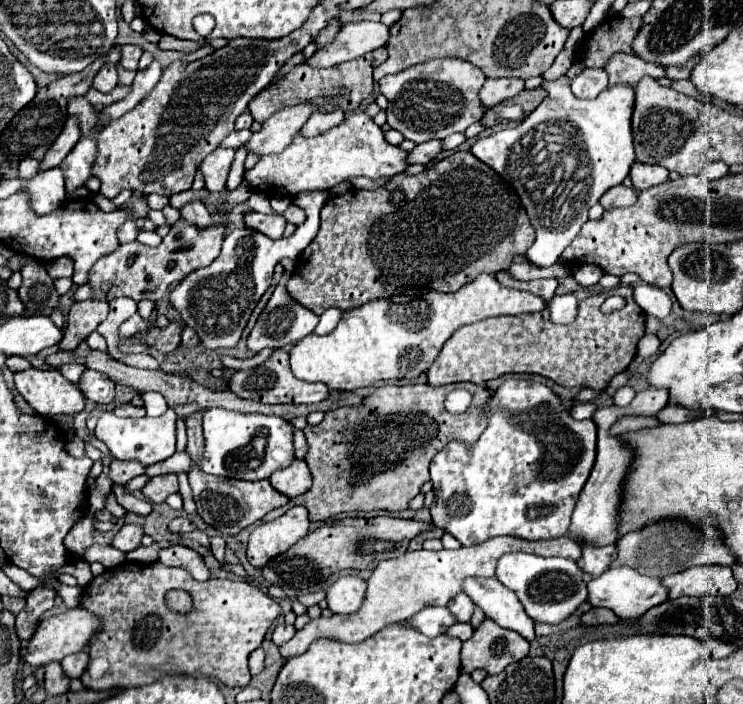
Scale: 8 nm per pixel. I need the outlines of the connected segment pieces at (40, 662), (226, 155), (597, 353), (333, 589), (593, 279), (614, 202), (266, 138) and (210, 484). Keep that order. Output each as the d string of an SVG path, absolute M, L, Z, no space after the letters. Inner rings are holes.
M72 608L66 614L56 614L56 616L44 618L38 624L34 636L28 640L28 648L26 648L24 660L30 666L36 666L36 668L38 666L46 666L46 664L50 664L54 660L60 662L64 656L80 652L88 644L88 640L92 638L92 634L98 632L98 630L100 630L100 620L94 614L86 612L84 608Z
M216 148L202 162L202 174L206 180L206 188L212 192L222 192L226 188L226 178L230 172L230 164L234 160L232 148Z
M508 272L496 274L500 282L512 282L512 286L524 286L524 284L542 284L542 298L546 302L546 308L542 312L522 315L496 316L486 318L476 324L468 324L458 328L440 350L438 358L428 370L428 384L442 386L442 384L456 384L456 382L474 382L474 384L486 384L488 380L500 378L504 374L540 374L550 378L552 382L574 388L592 388L592 390L604 390L610 380L628 368L632 358L636 356L636 344L640 336L644 336L644 322L646 314L642 308L634 302L632 288L630 286L616 286L610 292L590 296L586 300L580 300L578 316L572 324L554 324L550 320L548 306L554 298L558 280L532 280L532 282L520 282L512 278ZM620 294L626 298L626 306L620 312L602 314L600 306L606 300L606 296Z
M342 576L328 588L326 602L334 614L352 614L360 610L364 594L366 594L365 580L358 576Z
M580 264L580 266L576 266L574 272L572 272L572 276L574 276L582 286L594 286L594 284L598 284L598 280L602 278L602 274L604 274L604 270L598 268L598 266L594 266L594 264Z
M620 184L620 186L614 186L612 190L608 190L608 192L600 198L600 204L602 204L604 210L610 210L610 208L632 206L636 200L638 200L636 192L634 192L632 188L626 188L624 184Z
M300 104L300 106L286 106L284 110L276 112L262 124L262 130L252 134L252 138L244 144L248 152L262 156L282 152L294 138L294 134L304 126L308 116L314 112L316 106Z
M194 468L188 474L190 488L194 494L196 510L200 518L220 530L222 534L238 534L240 530L256 524L262 520L264 514L268 514L274 508L280 508L288 502L284 494L272 488L268 480L258 480L258 482L244 482L244 480L230 480L230 478L216 478L210 474L200 472L200 468Z

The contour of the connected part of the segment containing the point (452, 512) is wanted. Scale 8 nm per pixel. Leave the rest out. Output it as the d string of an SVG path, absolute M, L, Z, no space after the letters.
M506 380L484 410L490 414L488 428L476 446L450 442L430 464L436 492L430 508L434 526L452 534L462 546L482 544L508 534L524 540L548 540L566 534L578 494L594 466L596 424L592 420L574 420L548 386L528 380Z

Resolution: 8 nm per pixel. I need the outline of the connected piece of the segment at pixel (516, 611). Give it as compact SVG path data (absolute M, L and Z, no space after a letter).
M468 578L464 582L464 592L474 600L476 606L484 610L488 618L496 624L516 630L526 640L534 640L534 622L524 614L520 600L508 588L500 586L496 578Z

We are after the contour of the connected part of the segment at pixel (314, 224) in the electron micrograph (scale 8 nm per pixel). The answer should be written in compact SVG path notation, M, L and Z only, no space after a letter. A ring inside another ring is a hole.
M302 192L293 199L293 204L304 209L307 218L290 238L272 242L270 238L264 238L264 234L256 234L254 230L236 228L226 236L220 256L210 266L194 270L170 292L170 306L182 316L188 328L196 330L200 344L206 350L234 348L238 344L252 310L256 308L262 294L270 288L278 260L284 256L296 258L300 250L304 250L304 246L308 246L308 242L312 242L312 238L316 236L316 230L320 226L320 210L329 199L329 192ZM194 306L198 318L194 318Z

